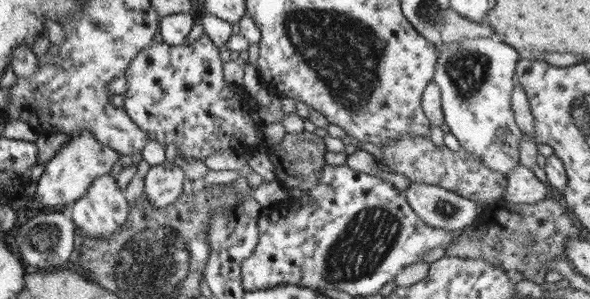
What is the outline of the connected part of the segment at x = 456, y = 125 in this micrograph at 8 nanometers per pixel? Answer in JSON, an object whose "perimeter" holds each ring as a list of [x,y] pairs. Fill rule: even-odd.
{"perimeter":[[[495,37],[460,38],[448,44],[438,44],[433,51],[436,60],[431,82],[435,83],[440,91],[442,115],[448,131],[456,137],[460,148],[476,155],[488,168],[504,174],[504,177],[508,176],[512,173],[512,168],[520,164],[518,143],[522,133],[516,127],[514,115],[510,111],[510,92],[516,85],[514,67],[521,55]]]}

